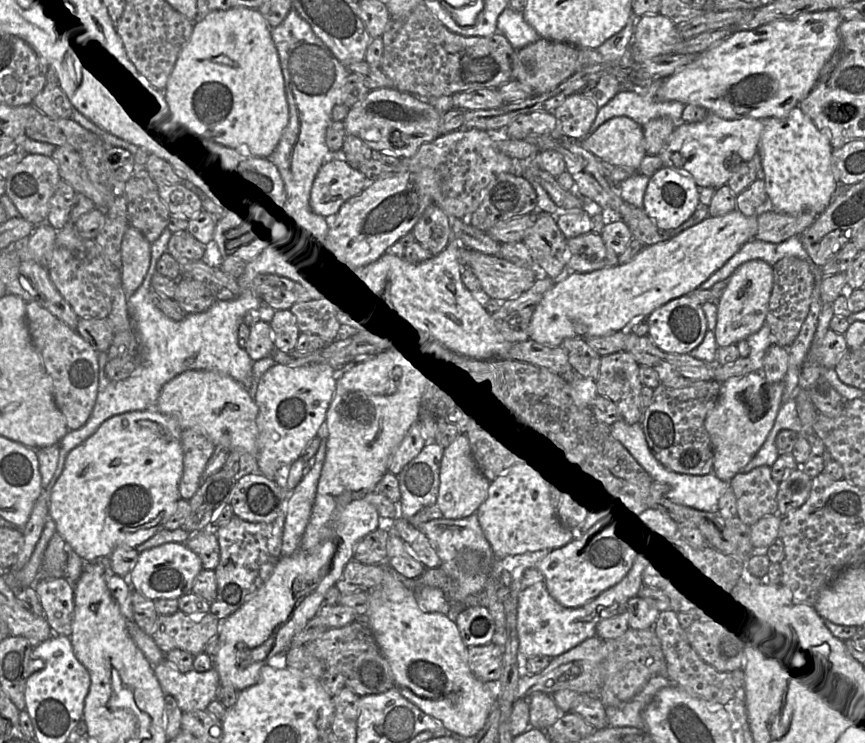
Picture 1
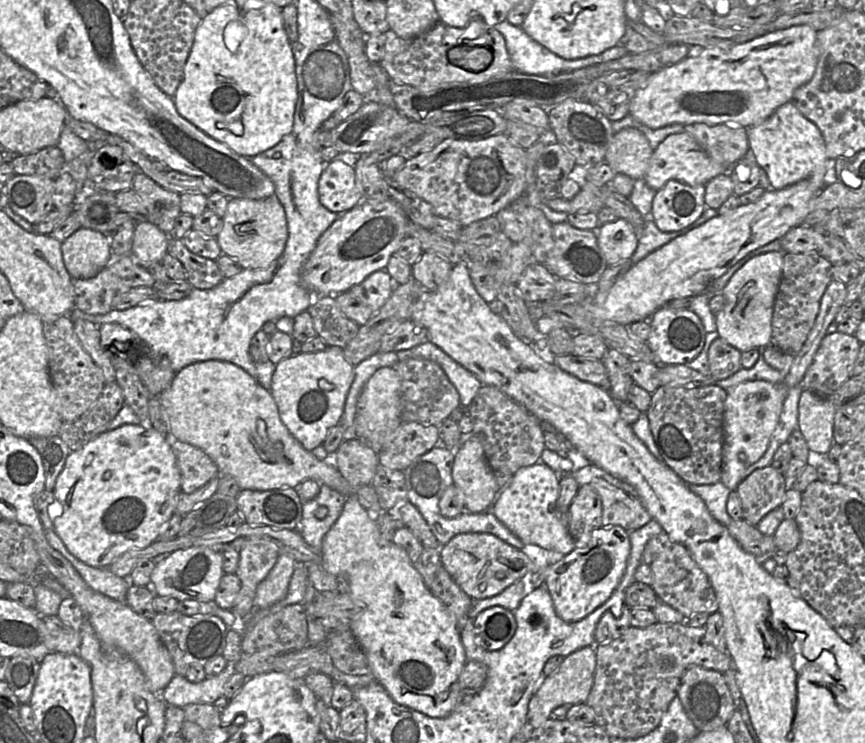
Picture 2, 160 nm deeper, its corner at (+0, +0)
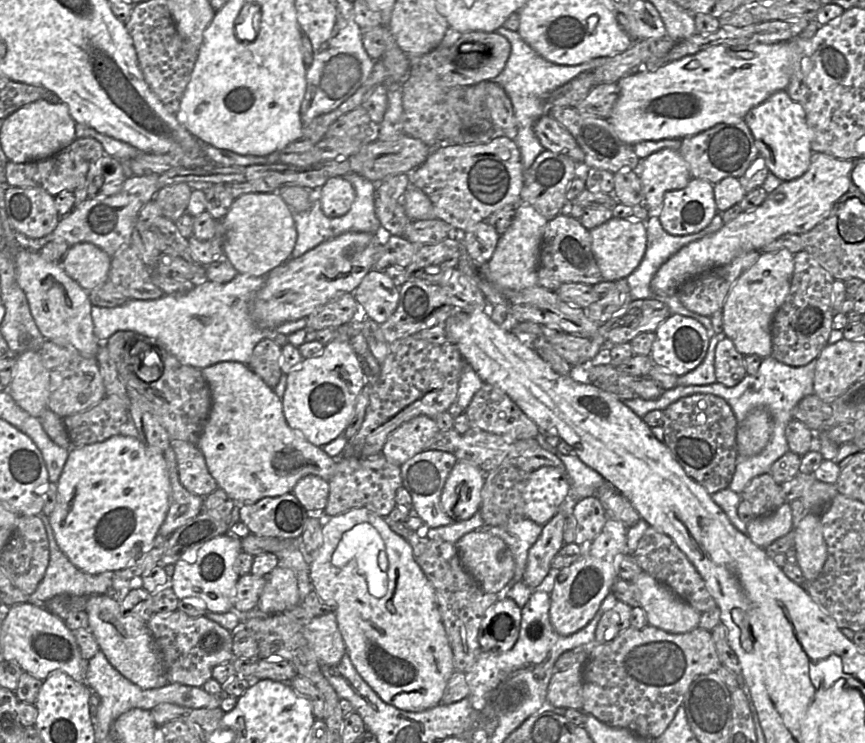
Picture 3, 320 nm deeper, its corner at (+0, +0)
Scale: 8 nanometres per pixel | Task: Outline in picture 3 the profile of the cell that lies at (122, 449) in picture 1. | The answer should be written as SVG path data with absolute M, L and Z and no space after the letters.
M112 436L103 442L72 447L57 482L57 501L49 517L57 545L79 570L97 575L123 570L136 560L136 546L146 554L164 522L170 505L170 481L164 454L151 451L140 439Z

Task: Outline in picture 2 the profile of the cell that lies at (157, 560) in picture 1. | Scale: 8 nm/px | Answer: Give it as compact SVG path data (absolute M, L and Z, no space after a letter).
M193 546L170 553L156 564L151 574L153 593L182 600L214 601L220 580L224 575L222 555L206 546Z

